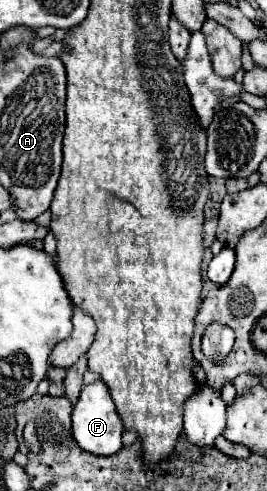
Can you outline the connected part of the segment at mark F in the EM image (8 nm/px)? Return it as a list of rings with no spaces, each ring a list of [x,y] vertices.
[[[98,379],[98,381],[86,385],[72,411],[72,433],[74,433],[76,443],[92,455],[114,455],[124,447],[122,431],[124,431],[124,423],[122,423],[120,415],[116,413],[116,407],[114,407],[114,401],[110,397],[106,383],[102,379]]]

